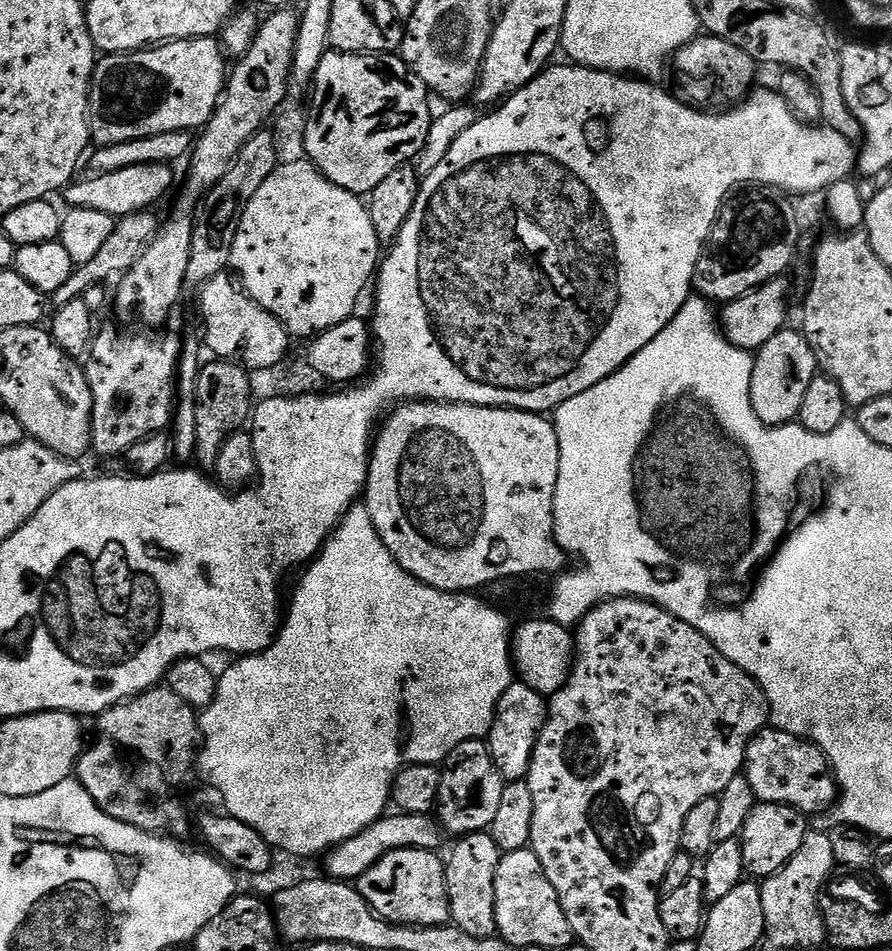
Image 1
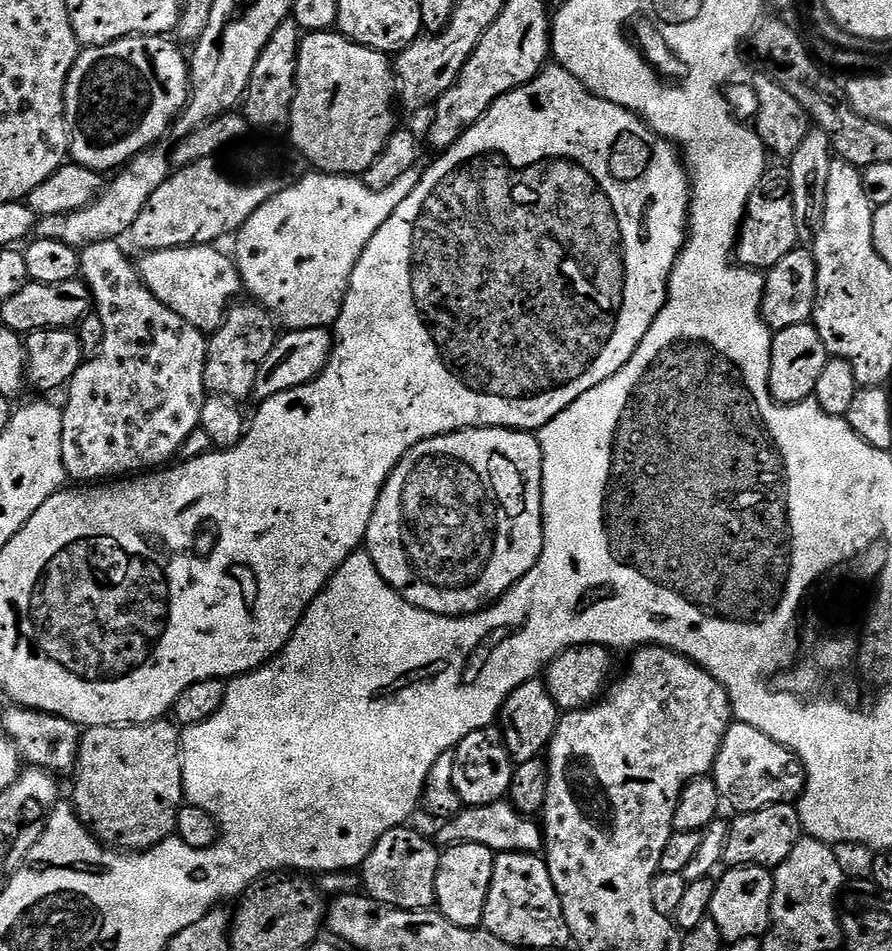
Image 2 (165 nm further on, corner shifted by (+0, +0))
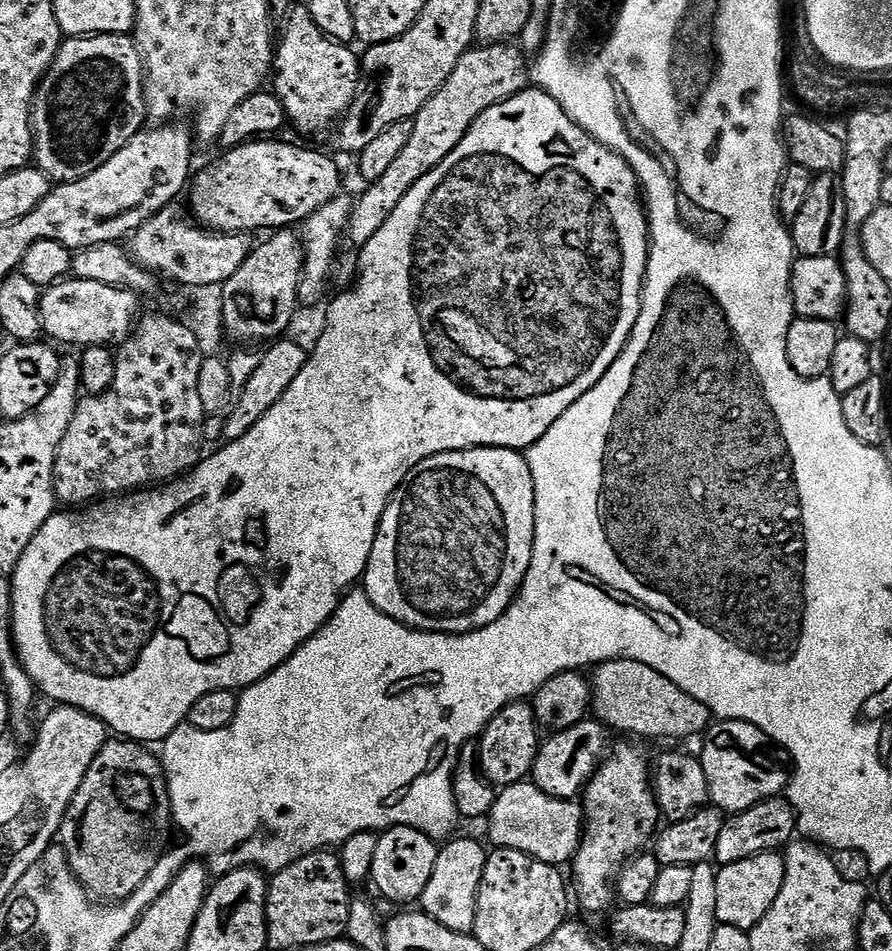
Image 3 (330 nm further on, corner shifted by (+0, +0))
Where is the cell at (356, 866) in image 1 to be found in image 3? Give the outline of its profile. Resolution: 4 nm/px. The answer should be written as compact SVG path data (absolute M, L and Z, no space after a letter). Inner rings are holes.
M531 782L511 784L499 789L494 806L486 818L487 843L493 849L505 848L530 854L538 862L564 866L576 855L584 830L584 809L576 800L554 798Z

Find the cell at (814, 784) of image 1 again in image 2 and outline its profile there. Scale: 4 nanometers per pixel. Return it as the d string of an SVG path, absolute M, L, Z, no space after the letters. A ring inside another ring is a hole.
M733 722L718 750L714 779L721 797L736 807L737 813L762 810L771 804L791 804L804 793L804 764L786 746L774 742L762 730Z

